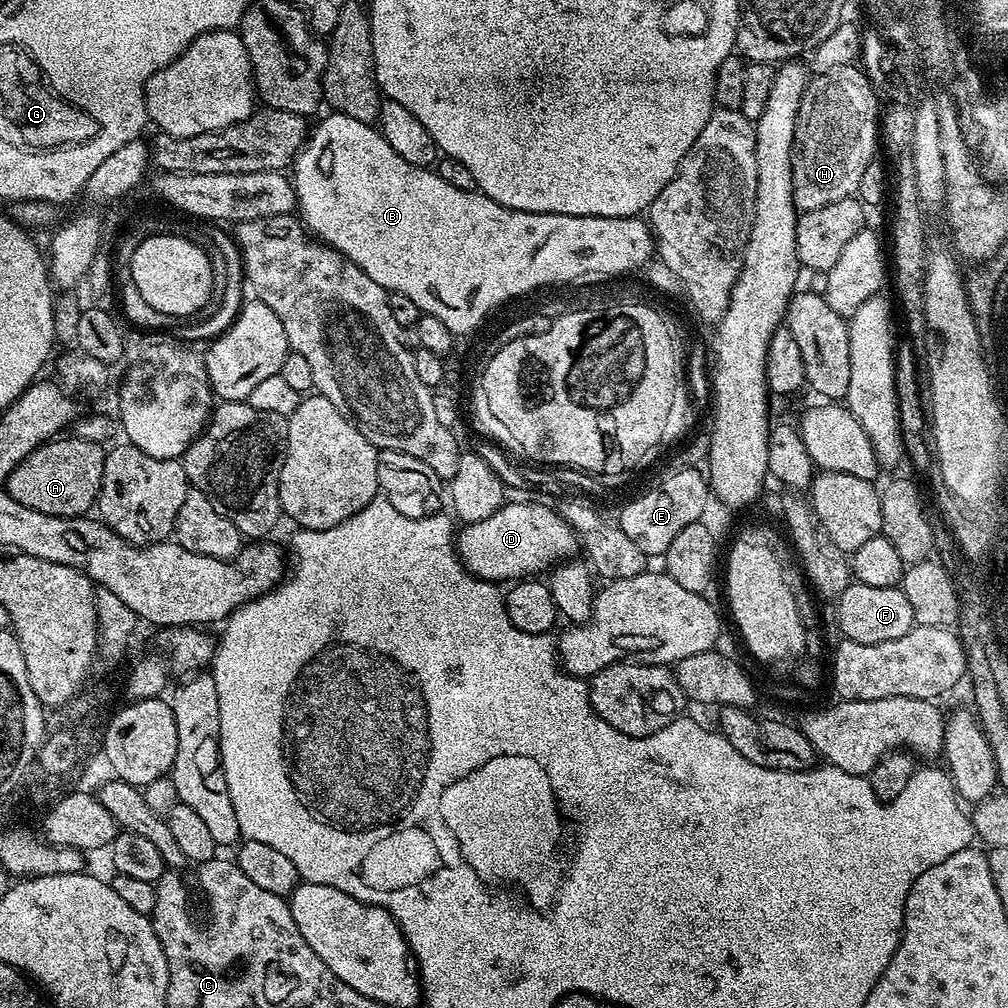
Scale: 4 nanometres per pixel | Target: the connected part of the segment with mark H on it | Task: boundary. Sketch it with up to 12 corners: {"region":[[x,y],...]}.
{"region":[[813,75],[798,106],[800,212],[855,197],[877,159],[873,81]]}

